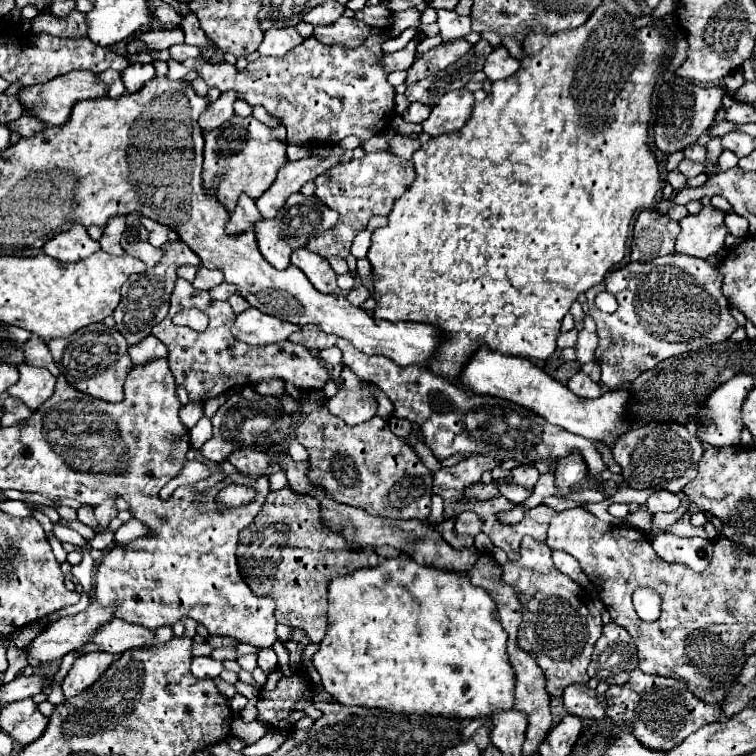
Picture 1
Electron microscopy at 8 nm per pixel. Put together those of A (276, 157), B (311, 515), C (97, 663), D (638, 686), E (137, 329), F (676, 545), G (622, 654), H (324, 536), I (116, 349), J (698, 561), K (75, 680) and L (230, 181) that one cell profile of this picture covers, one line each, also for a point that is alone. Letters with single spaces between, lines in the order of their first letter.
A L
B H
C K
D
E
F J
G
I

